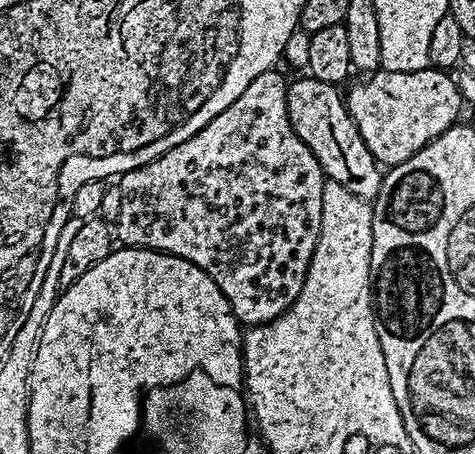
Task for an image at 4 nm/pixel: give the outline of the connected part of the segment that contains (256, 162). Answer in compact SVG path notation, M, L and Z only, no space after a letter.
M279 70L264 71L250 85L246 85L246 93L238 97L218 117L214 117L205 127L202 127L194 137L174 145L174 149L164 152L143 167L136 167L133 171L126 171L119 176L118 186L122 193L122 209L114 224L114 235L124 247L138 247L150 251L161 251L168 255L176 255L180 259L192 262L202 269L222 289L226 301L232 307L237 320L244 325L269 323L274 321L298 297L316 248L318 237L324 230L322 221L322 193L326 176L320 167L320 162L310 153L310 149L294 133L288 116L288 83L279 75Z

